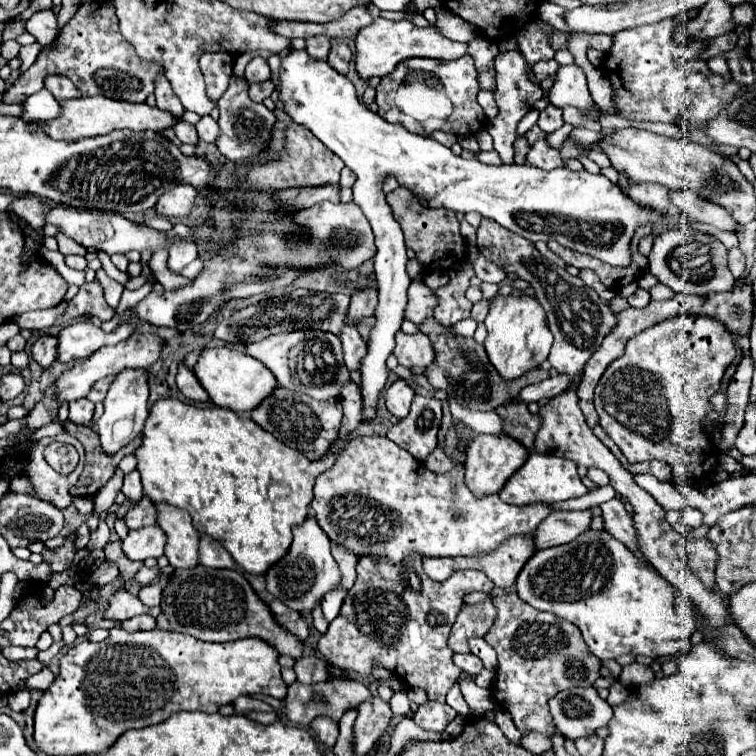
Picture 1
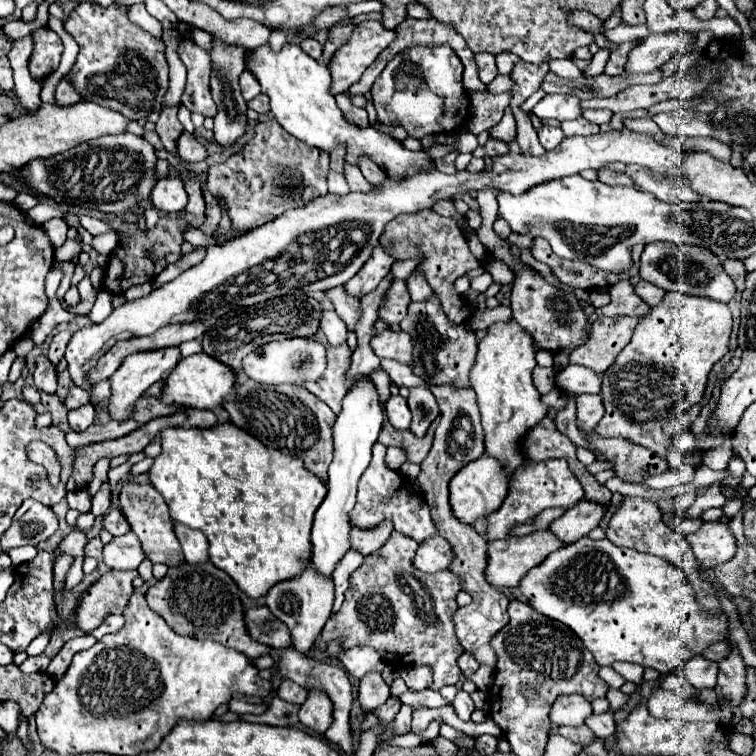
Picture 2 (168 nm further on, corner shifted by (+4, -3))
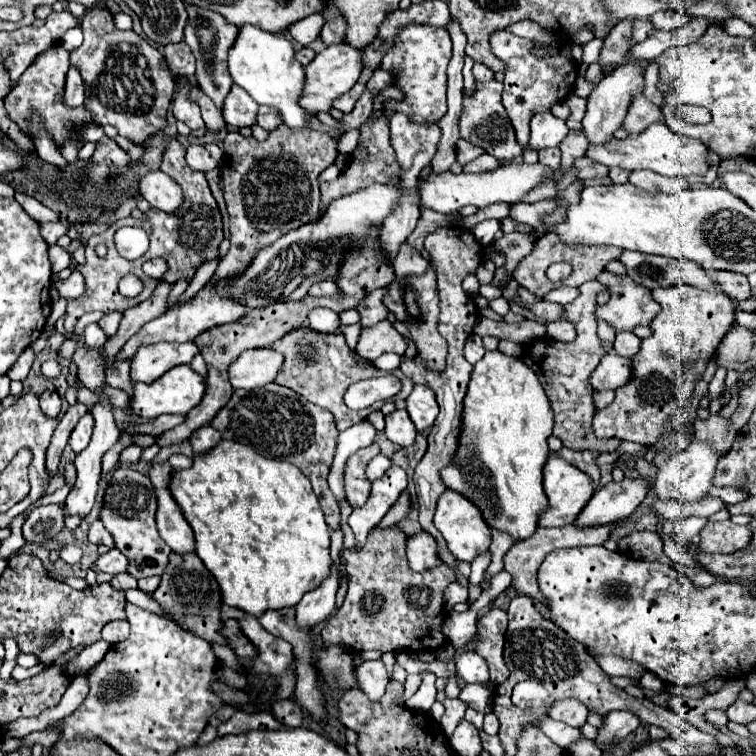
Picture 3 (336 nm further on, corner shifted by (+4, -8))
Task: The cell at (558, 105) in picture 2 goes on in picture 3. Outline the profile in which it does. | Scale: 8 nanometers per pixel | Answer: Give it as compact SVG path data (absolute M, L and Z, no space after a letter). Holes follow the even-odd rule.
M536 113L530 121L530 143L532 149L558 147L560 141L568 135L568 125L564 119L554 117L552 113Z

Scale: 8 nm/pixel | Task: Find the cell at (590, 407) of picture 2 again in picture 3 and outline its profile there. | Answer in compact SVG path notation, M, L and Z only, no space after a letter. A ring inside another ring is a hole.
M598 391L594 393L594 409L604 409L614 401L614 391Z

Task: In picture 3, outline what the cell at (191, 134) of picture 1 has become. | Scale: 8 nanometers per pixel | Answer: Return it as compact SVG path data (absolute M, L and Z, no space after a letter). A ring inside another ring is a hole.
M190 145L186 151L186 163L196 171L210 171L216 167L216 161L204 149L204 145Z

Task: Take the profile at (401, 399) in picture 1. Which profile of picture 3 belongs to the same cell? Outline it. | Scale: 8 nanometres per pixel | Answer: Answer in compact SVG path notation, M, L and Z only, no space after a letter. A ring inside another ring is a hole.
M396 409L396 411L386 415L386 429L384 429L384 433L396 445L408 447L408 445L414 443L416 427L414 427L412 419L408 417L406 409Z

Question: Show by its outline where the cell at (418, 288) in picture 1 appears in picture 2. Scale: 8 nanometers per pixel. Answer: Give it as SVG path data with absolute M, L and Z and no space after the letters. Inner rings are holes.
M396 278L392 282L392 286L388 288L386 302L384 302L382 310L380 310L382 322L386 322L388 326L400 324L400 320L406 316L408 304L410 304L410 294L408 294L408 288L406 288L406 282Z

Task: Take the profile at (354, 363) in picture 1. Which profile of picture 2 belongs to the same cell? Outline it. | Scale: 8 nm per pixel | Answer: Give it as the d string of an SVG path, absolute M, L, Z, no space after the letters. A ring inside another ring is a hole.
M324 310L320 318L320 330L324 332L326 340L334 346L346 342L346 324L334 310Z

